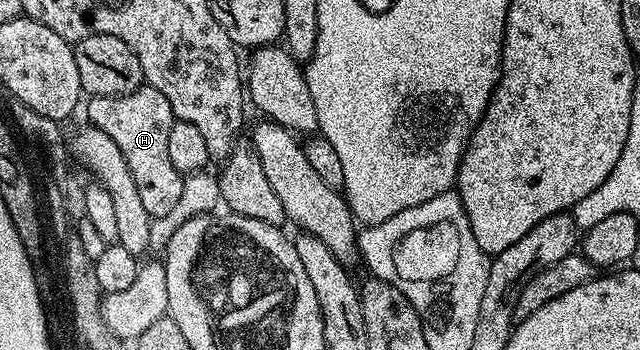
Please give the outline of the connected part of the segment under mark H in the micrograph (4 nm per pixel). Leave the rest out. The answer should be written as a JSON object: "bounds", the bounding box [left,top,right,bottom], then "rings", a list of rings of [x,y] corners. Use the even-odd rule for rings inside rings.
{"bounds":[84,86,183,218],"rings":[[[143,86],[137,88],[132,94],[123,96],[92,96],[85,101],[84,112],[86,108],[85,119],[91,124],[95,124],[116,146],[120,148],[120,154],[124,154],[124,162],[128,162],[128,170],[132,178],[136,178],[136,190],[140,190],[140,202],[144,202],[144,210],[148,210],[151,218],[157,218],[168,214],[180,202],[182,193],[183,173],[172,166],[172,158],[168,158],[168,130],[172,130],[174,125],[174,111],[172,106],[168,106],[168,98],[160,94],[160,90]]]}

